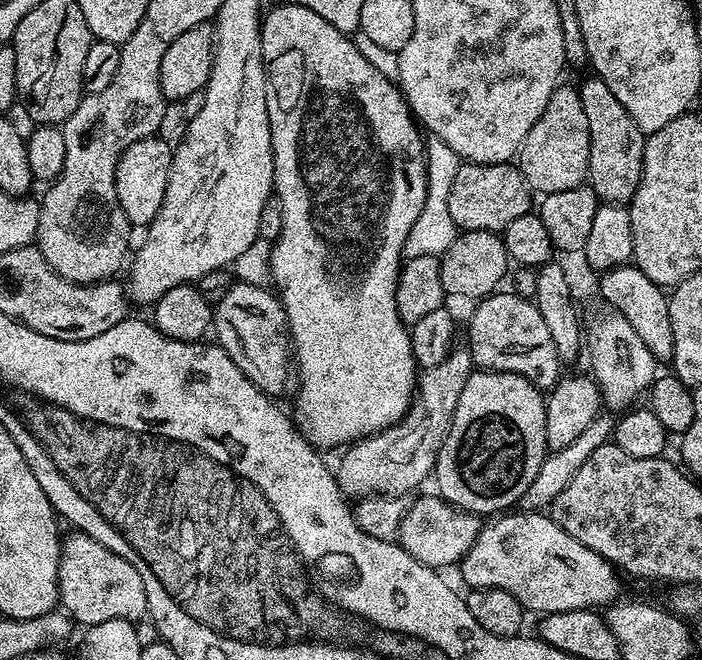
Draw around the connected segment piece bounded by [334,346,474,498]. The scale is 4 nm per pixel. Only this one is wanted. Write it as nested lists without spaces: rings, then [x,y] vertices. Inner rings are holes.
[[[453,347],[452,353],[446,358],[446,362],[438,362],[438,366],[423,369],[419,373],[416,394],[412,397],[412,405],[408,407],[408,413],[396,424],[384,428],[372,436],[366,436],[362,440],[355,441],[351,446],[343,449],[344,457],[340,465],[335,465],[334,475],[340,493],[345,498],[363,498],[365,496],[390,496],[403,497],[403,492],[412,492],[424,479],[433,475],[436,467],[436,459],[442,450],[442,442],[446,442],[446,434],[450,430],[450,422],[454,418],[454,410],[458,410],[458,397],[466,387],[466,382],[472,377],[474,365],[472,354],[467,347]]]

